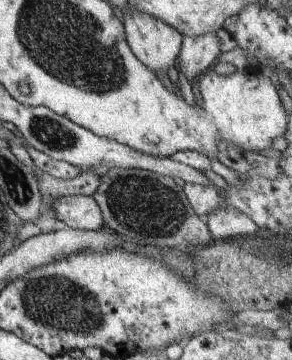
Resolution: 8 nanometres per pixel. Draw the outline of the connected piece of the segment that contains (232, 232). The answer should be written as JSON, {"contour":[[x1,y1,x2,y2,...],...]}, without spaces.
{"contour":[[225,207,213,211,205,222,208,224,213,242,216,240,227,241,230,238,254,237,258,227,250,217,245,217,241,211,234,207]]}

